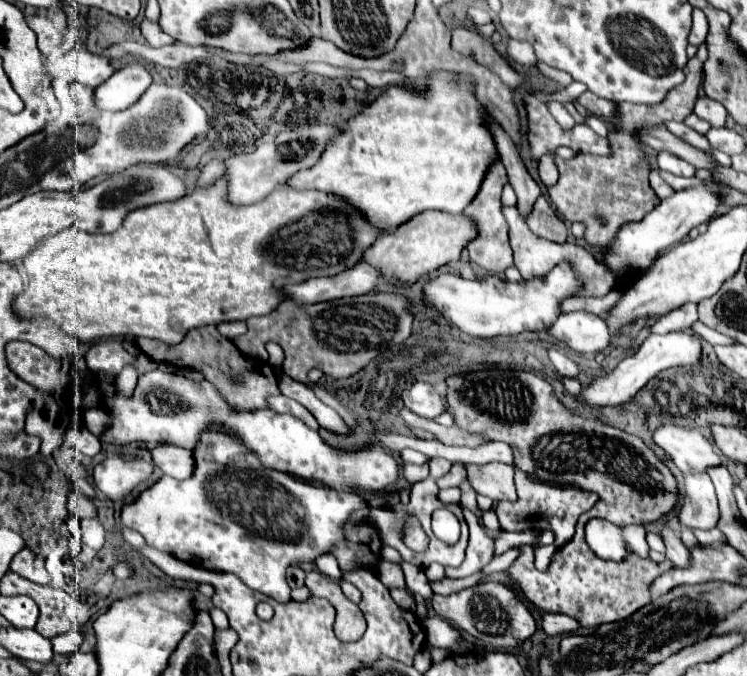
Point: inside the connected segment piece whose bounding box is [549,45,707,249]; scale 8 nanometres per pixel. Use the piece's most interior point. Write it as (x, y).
(604, 192)

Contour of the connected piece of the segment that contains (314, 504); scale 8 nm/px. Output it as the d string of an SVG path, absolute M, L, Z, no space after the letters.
M219 429L205 431L193 455L197 461L197 471L191 479L177 481L171 477L161 477L153 487L143 491L135 503L123 507L123 527L141 533L147 545L171 553L179 561L191 563L201 569L233 573L251 589L265 593L277 601L291 599L291 589L286 580L287 567L315 563L315 559L325 553L339 559L339 567L343 573L367 569L377 575L377 565L381 561L379 553L383 545L379 531L369 521L351 519L353 511L367 507L367 499L353 493L341 493L335 489L309 485L281 471L265 469L239 439Z

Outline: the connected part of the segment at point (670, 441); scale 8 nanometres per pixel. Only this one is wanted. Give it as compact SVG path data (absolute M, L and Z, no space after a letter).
M661 425L655 431L653 439L683 473L687 471L707 473L711 467L721 465L721 459L715 453L713 445L697 429Z

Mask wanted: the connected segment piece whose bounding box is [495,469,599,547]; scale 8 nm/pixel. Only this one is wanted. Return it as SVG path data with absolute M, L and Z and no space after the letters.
M515 471L515 485L519 491L519 499L509 503L509 501L499 501L495 505L495 513L499 517L499 525L505 531L525 531L525 529L549 529L555 533L555 547L563 547L575 533L575 523L581 513L589 511L597 501L599 495L593 491L583 491L573 485L551 485L543 483L539 479L533 479L525 471Z

